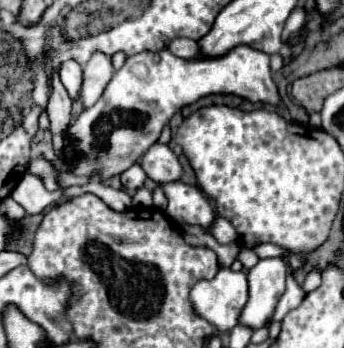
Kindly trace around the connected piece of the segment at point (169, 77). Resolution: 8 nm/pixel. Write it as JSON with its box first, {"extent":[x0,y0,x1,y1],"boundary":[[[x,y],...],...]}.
{"extent":[69,45,281,179],"boundary":[[[247,45],[235,47],[219,59],[179,59],[171,51],[137,53],[113,75],[101,99],[85,109],[69,127],[73,143],[69,151],[79,149],[81,157],[71,163],[71,171],[79,179],[93,175],[111,177],[129,167],[129,153],[147,151],[161,135],[167,121],[179,107],[195,103],[199,97],[223,93],[237,95],[247,101],[261,101],[279,107],[281,97],[269,69],[269,55]]]}

